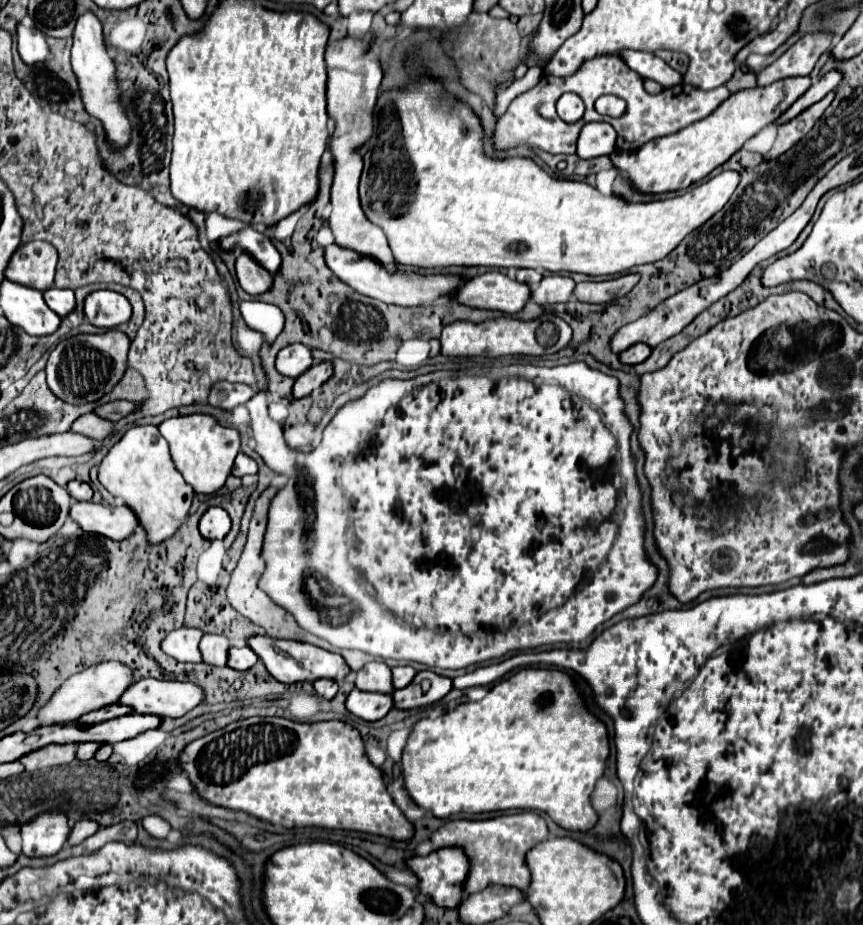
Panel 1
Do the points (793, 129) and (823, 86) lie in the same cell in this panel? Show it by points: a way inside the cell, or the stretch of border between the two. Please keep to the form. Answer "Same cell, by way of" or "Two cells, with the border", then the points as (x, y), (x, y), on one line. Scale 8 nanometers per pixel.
Two cells, with the border (781, 122), (787, 122), (795, 118), (800, 112), (812, 106), (812, 104), (823, 100), (826, 94), (835, 91)

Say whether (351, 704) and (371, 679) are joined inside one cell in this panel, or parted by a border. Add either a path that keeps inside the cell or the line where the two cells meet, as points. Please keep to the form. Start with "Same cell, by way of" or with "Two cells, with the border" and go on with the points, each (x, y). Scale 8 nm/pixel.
Two cells, with the border (355, 687), (361, 691), (379, 692), (380, 694), (392, 695)

